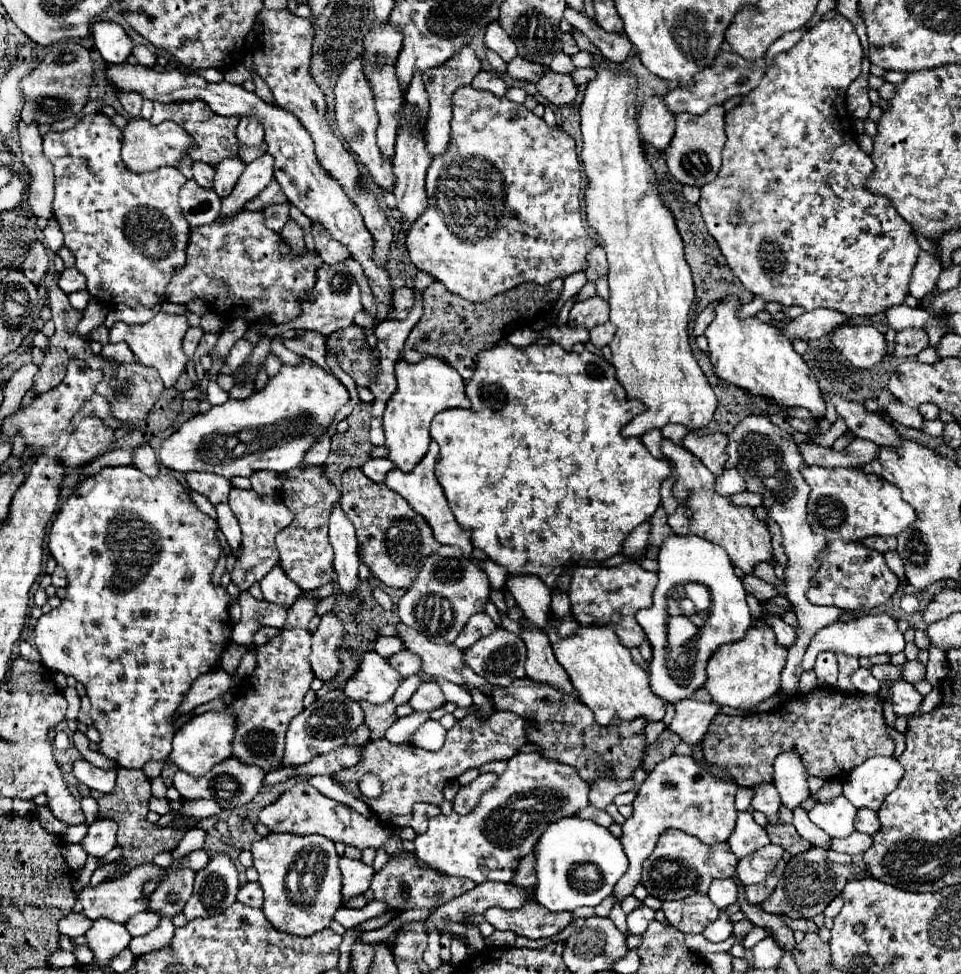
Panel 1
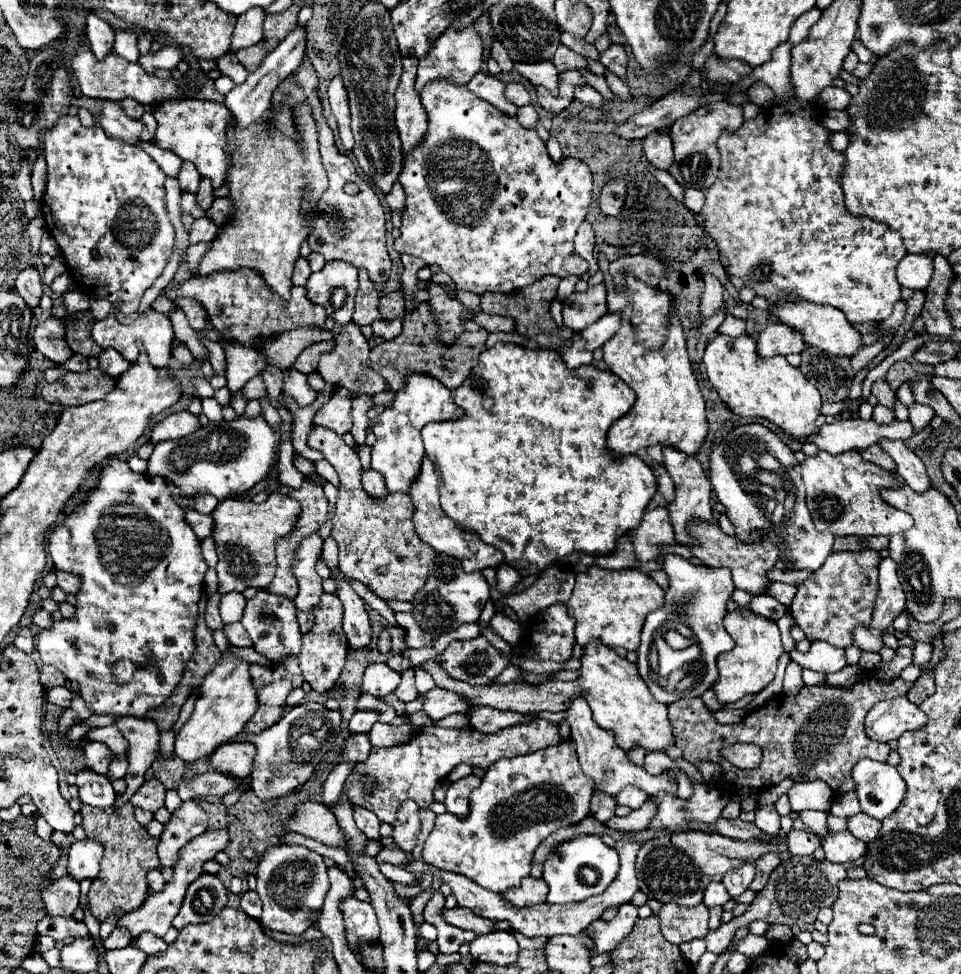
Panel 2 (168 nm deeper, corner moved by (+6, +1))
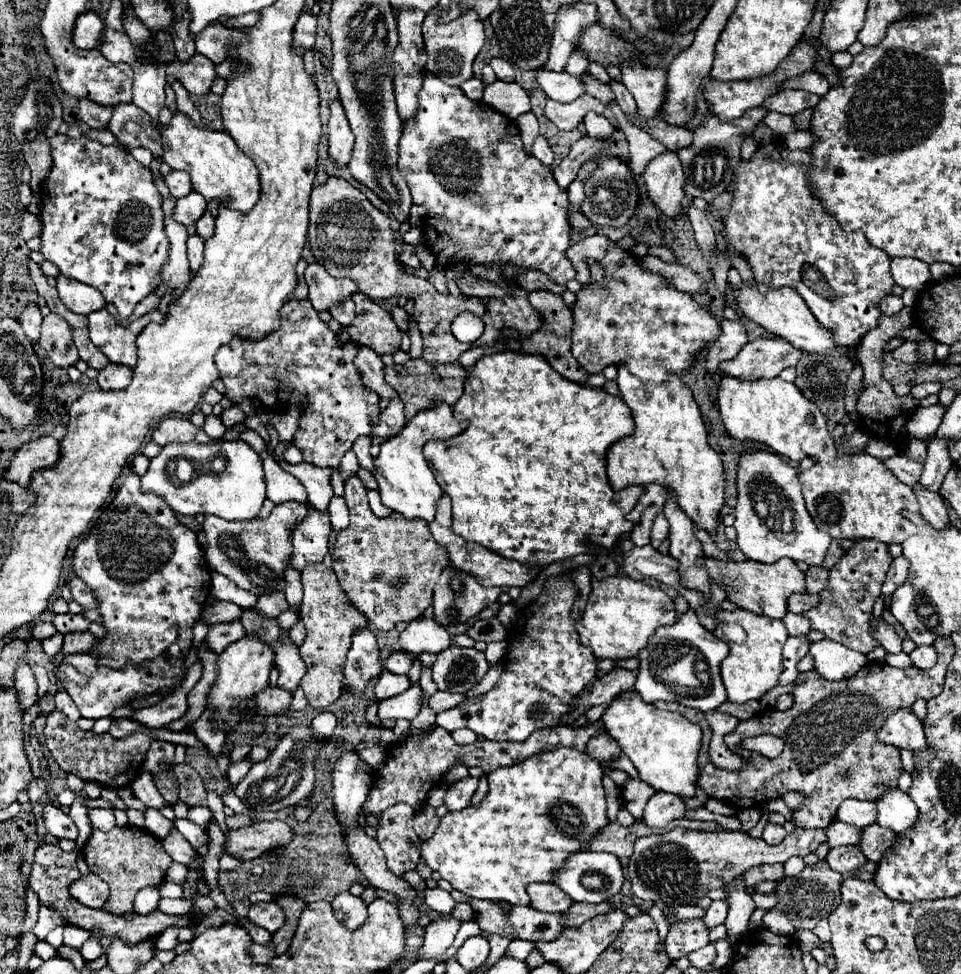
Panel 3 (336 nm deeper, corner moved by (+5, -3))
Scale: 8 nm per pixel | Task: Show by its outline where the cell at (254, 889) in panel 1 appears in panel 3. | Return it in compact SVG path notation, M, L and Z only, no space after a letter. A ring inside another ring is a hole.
M257 902L257 904L251 904L247 918L249 918L249 922L269 930L271 934L277 928L281 928L281 924L285 922L283 910L275 902Z

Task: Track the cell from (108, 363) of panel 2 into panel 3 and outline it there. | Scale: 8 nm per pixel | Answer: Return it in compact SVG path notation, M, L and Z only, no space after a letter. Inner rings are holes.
M107 364L99 376L97 382L103 390L121 390L127 388L127 384L131 384L131 368L129 366L121 366L121 364Z

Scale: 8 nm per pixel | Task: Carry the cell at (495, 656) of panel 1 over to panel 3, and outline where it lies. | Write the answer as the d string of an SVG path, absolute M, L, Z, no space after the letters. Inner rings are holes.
M451 644L439 654L437 662L433 664L433 680L437 682L439 690L467 692L479 684L487 670L489 662L483 652Z

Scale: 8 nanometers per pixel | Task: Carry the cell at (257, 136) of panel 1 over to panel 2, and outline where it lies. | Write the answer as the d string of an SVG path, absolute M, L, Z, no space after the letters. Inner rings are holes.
M296 26L280 44L276 50L272 50L264 62L256 68L256 72L248 74L246 82L240 84L240 86L234 86L228 94L226 94L226 108L234 114L234 118L248 126L252 122L256 122L268 108L270 108L270 98L272 98L272 92L276 90L276 86L286 78L290 76L298 66L300 66L300 60L302 56L306 54L306 30L304 26Z

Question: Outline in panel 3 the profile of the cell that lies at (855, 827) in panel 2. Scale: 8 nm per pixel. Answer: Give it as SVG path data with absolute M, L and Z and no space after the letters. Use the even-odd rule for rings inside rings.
M869 824L869 826L863 828L863 832L861 832L861 842L859 842L859 846L861 846L863 854L865 854L869 860L877 862L877 860L881 860L885 848L889 848L889 842L893 842L893 836L897 836L893 830L883 828L883 826L879 826L879 824Z

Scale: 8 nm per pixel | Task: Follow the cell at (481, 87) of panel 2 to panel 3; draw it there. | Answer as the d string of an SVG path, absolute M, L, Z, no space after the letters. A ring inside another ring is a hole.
M471 78L471 80L467 80L467 82L463 84L463 92L465 92L471 100L481 100L483 88L485 88L485 84L483 84L483 80L479 80L479 78Z

